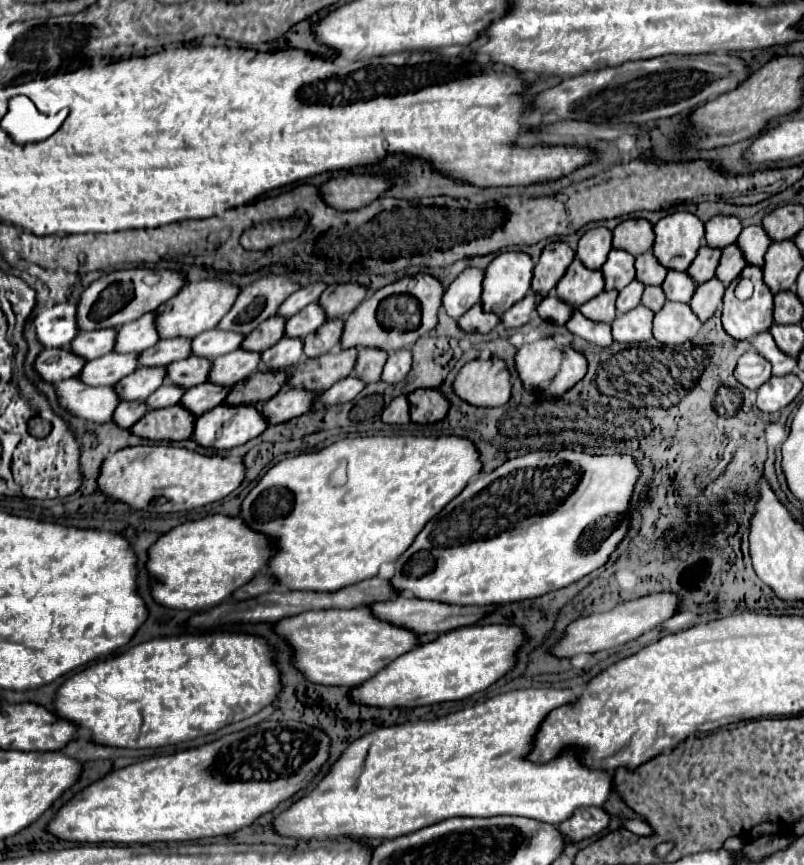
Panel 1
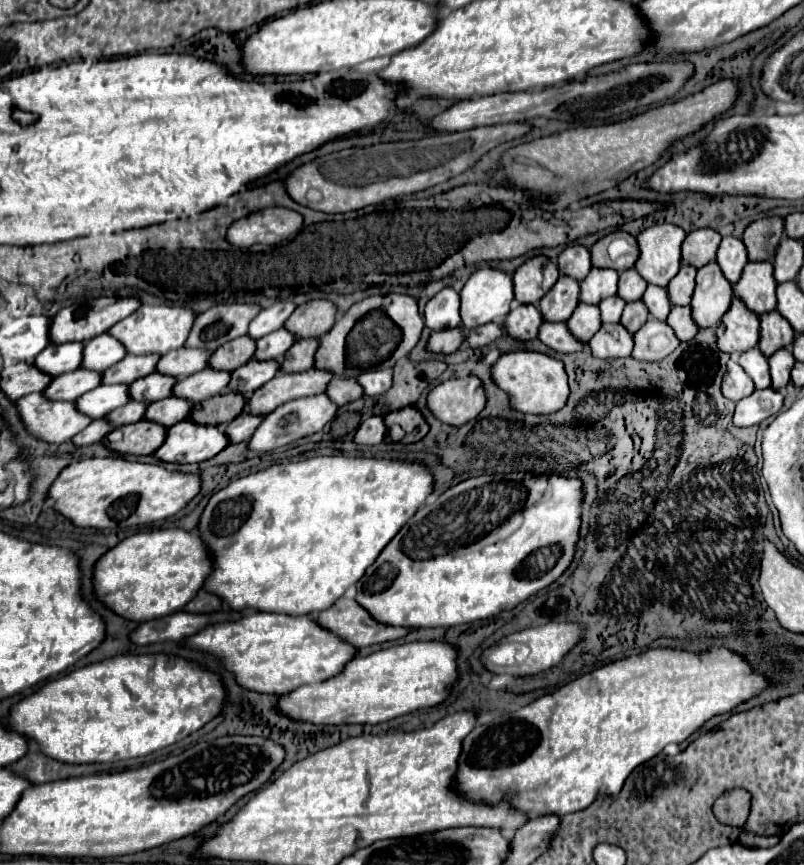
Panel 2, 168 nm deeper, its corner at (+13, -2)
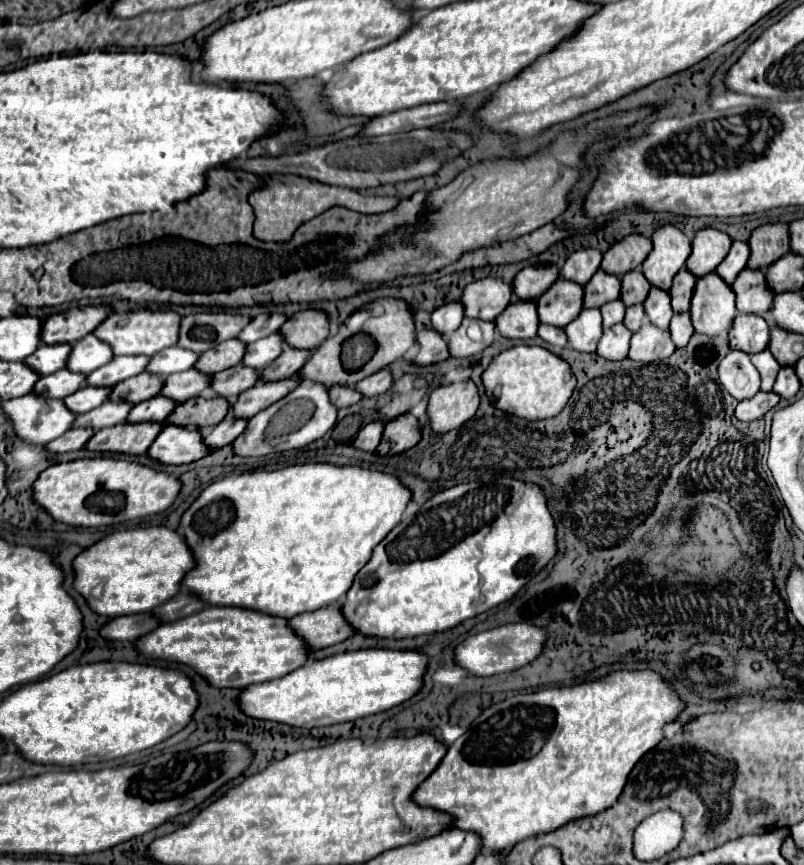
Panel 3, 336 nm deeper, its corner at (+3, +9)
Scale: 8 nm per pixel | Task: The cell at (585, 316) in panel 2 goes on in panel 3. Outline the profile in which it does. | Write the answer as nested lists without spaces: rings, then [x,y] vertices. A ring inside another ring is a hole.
[[[583,309],[579,317],[565,327],[567,345],[581,353],[595,353],[601,339],[601,315],[599,309]]]

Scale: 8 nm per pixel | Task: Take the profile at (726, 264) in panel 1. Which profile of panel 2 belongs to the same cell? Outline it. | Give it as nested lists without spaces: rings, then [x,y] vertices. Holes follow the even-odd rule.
[[[715,260],[697,270],[697,286],[693,292],[691,308],[693,320],[699,324],[699,328],[717,326],[729,308],[731,296],[733,286],[721,274],[721,268],[717,268]]]

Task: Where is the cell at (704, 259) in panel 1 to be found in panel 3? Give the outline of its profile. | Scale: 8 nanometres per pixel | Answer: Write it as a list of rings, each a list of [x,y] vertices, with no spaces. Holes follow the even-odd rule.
[[[681,269],[673,279],[673,287],[669,289],[671,307],[673,307],[675,313],[689,311],[689,301],[691,301],[691,295],[693,295],[693,287],[695,287],[695,277],[687,269]]]

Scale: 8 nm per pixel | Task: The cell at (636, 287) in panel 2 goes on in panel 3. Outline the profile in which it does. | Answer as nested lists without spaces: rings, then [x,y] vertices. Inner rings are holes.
[[[631,271],[621,277],[621,299],[625,307],[631,307],[635,303],[643,303],[647,299],[651,285],[643,277],[641,271]]]

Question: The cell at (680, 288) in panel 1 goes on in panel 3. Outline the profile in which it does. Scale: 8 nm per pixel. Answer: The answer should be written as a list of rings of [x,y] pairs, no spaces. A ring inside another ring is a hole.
[[[651,287],[651,293],[645,299],[643,309],[645,309],[645,315],[651,325],[655,325],[659,329],[669,327],[669,321],[673,317],[673,309],[671,309],[671,297],[667,291],[659,291],[659,289]]]

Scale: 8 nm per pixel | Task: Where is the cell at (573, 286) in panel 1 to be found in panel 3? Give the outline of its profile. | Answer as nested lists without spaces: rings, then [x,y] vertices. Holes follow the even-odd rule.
[[[557,279],[539,299],[539,323],[553,327],[567,327],[583,309],[583,287],[567,279]]]

